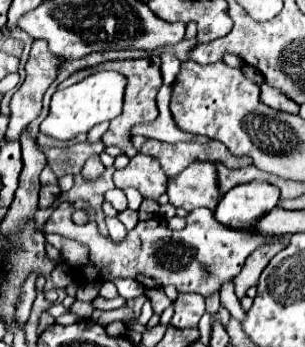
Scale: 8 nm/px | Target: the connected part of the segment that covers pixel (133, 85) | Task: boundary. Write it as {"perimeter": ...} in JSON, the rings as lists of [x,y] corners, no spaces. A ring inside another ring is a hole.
{"perimeter":[[[153,53],[151,57],[145,57],[145,59],[125,59],[125,61],[105,61],[105,63],[99,63],[91,69],[83,69],[83,71],[77,71],[73,73],[71,77],[67,77],[59,87],[67,87],[67,85],[73,85],[73,83],[79,83],[81,79],[85,79],[87,75],[91,73],[97,73],[97,71],[103,71],[103,69],[109,69],[109,71],[117,71],[121,73],[125,79],[127,79],[127,85],[125,85],[125,99],[123,99],[123,113],[119,117],[115,117],[109,125],[109,131],[103,135],[103,143],[105,145],[117,145],[125,151],[125,155],[131,159],[137,151],[131,147],[131,127],[137,125],[137,123],[149,123],[157,117],[157,103],[155,103],[155,95],[163,83],[161,79],[161,57],[157,53]]]}

